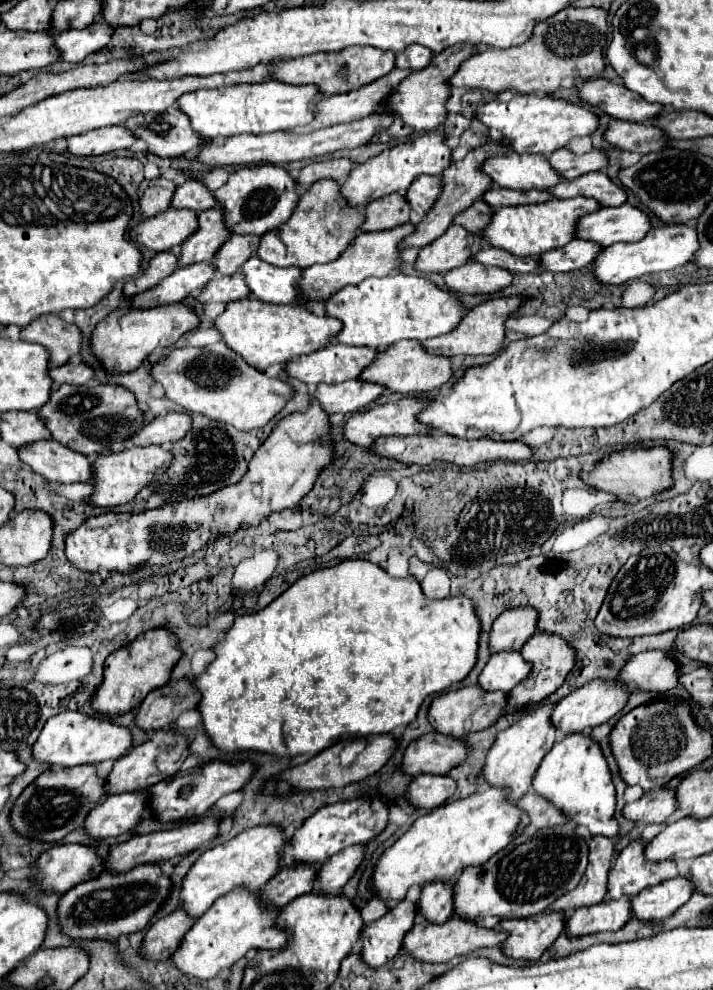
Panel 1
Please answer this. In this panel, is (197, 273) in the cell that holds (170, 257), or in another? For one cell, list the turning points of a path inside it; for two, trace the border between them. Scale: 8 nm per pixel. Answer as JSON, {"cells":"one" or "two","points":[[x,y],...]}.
{"cells":"two","points":[[130,297],[155,288],[161,281],[164,281],[164,278],[172,274],[178,266]]}

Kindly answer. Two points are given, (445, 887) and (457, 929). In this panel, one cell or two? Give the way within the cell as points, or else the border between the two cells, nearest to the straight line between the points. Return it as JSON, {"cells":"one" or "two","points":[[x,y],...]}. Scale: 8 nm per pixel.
{"cells":"two","points":[[418,916],[425,917],[425,921],[431,923],[443,924],[444,922],[447,922],[448,918],[451,918],[455,913]]}

